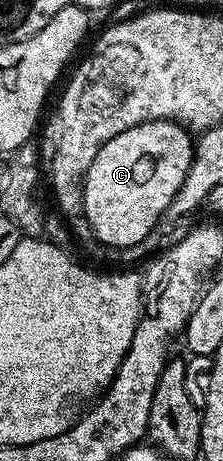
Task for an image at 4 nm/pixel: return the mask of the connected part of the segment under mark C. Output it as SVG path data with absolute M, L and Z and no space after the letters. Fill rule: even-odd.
M147 120L144 124L134 126L130 130L122 130L94 158L90 170L84 175L82 199L84 216L92 228L92 236L112 248L136 248L154 230L156 223L162 219L166 206L178 194L182 182L192 165L194 140L189 129L174 120Z

